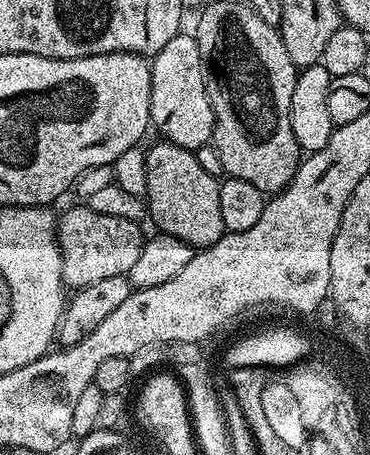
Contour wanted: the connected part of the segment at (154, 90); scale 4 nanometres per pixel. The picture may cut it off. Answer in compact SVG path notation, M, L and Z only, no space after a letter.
M179 32L159 53L152 55L151 112L152 129L158 130L166 142L174 142L196 152L201 146L210 145L213 136L211 100L203 80L203 60L199 60L199 44L192 33Z

